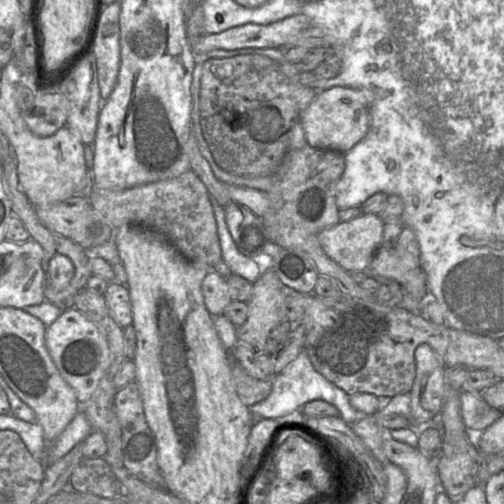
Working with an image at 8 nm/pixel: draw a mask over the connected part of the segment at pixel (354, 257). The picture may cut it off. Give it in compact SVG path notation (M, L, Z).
M362 214L324 229L318 234L318 240L325 253L348 272L367 271L381 246L384 228L385 223L377 214Z

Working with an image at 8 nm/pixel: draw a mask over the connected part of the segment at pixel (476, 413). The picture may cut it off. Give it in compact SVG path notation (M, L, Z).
M461 393L462 417L470 432L483 432L502 416L498 410L489 406L479 394Z

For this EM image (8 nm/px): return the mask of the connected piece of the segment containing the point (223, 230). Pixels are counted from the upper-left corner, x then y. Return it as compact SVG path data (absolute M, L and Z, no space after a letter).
M211 196L210 201L214 209L222 259L232 274L238 275L251 283L255 282L262 275L259 265L252 258L241 253L228 229L224 208L215 197Z

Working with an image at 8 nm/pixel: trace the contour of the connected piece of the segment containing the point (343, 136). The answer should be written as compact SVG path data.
M332 87L318 92L302 112L299 122L311 147L347 152L366 136L370 114L362 91L351 87Z

